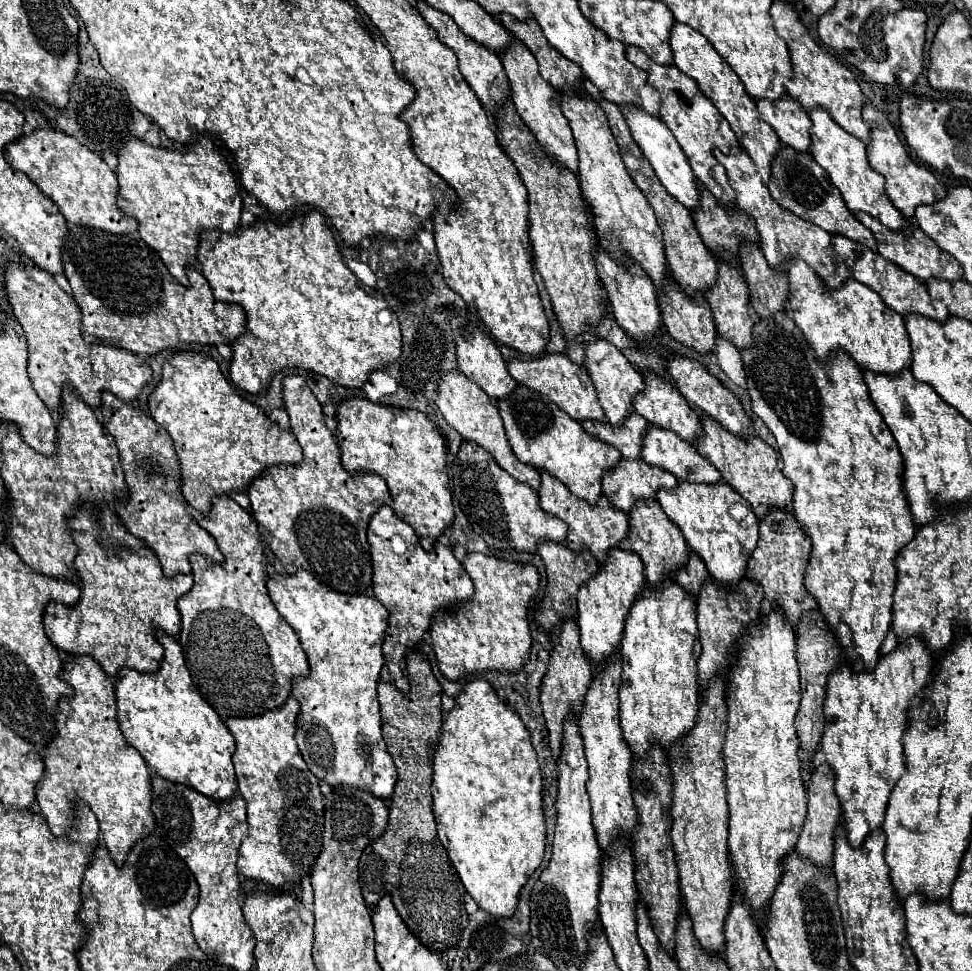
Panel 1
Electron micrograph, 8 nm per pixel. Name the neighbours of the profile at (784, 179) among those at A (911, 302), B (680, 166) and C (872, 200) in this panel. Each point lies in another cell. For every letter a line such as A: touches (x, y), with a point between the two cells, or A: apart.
A: touches (855, 241)
B: apart
C: touches (832, 183)

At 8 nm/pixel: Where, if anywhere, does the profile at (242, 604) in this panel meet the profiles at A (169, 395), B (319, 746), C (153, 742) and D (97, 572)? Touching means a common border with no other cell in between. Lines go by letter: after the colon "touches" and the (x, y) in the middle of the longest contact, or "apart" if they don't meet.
A: touches (212, 505)
B: touches (294, 633)
C: touches (194, 684)
D: touches (178, 607)

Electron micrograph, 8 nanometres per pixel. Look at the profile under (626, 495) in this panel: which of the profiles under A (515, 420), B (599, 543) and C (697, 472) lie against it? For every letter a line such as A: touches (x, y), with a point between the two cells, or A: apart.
A: touches (604, 474)
B: touches (613, 507)
C: touches (661, 468)

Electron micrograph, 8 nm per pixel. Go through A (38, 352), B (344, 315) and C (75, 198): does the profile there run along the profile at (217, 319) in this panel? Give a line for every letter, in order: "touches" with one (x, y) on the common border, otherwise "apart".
A: touches (101, 343)
B: touches (227, 303)
C: touches (101, 230)

